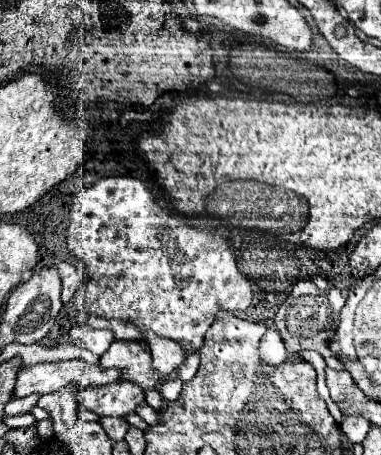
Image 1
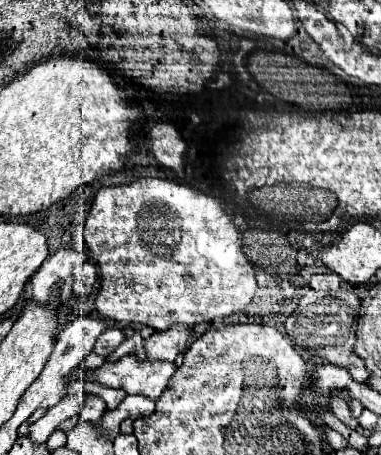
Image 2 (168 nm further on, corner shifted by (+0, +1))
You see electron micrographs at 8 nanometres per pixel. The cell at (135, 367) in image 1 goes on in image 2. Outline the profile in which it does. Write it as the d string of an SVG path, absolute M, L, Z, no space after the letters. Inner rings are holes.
M175 324L165 332L153 332L153 336L145 340L149 360L173 362L177 354L183 354L189 348L193 332L195 332L193 326L183 326L183 324Z

